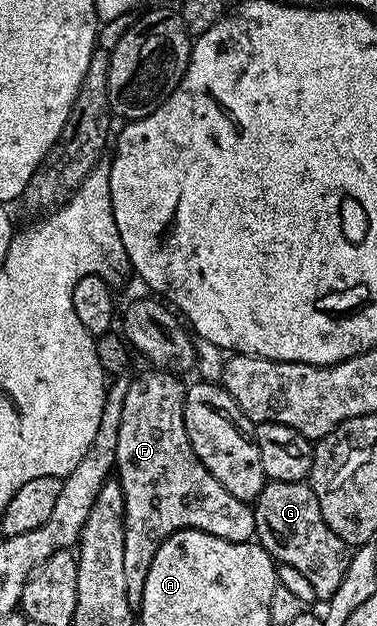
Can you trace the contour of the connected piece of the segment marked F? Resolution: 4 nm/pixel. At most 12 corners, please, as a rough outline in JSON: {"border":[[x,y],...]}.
{"border":[[129,381],[114,474],[124,493],[126,596],[179,530],[251,542],[186,436],[186,386]]}

